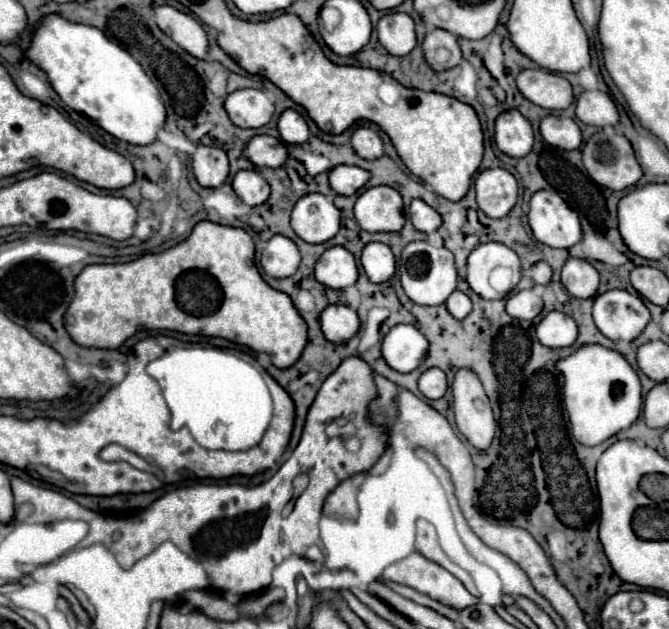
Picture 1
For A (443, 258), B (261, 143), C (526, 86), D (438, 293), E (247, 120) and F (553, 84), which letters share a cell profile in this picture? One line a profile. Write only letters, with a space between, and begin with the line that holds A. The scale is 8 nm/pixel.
A D
B
C F
E

